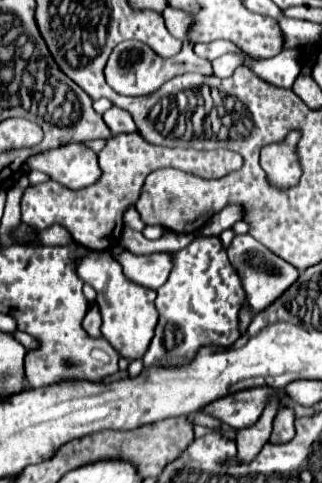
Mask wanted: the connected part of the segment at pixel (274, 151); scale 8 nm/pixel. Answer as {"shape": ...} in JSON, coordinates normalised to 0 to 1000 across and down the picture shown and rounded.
{"shape":[[[901,273],[888,290],[863,298],[839,298],[807,319],[807,340],[832,356],[832,369],[876,389],[901,389],[925,381],[938,364],[938,348],[919,327],[919,298],[932,290],[932,273]]]}

